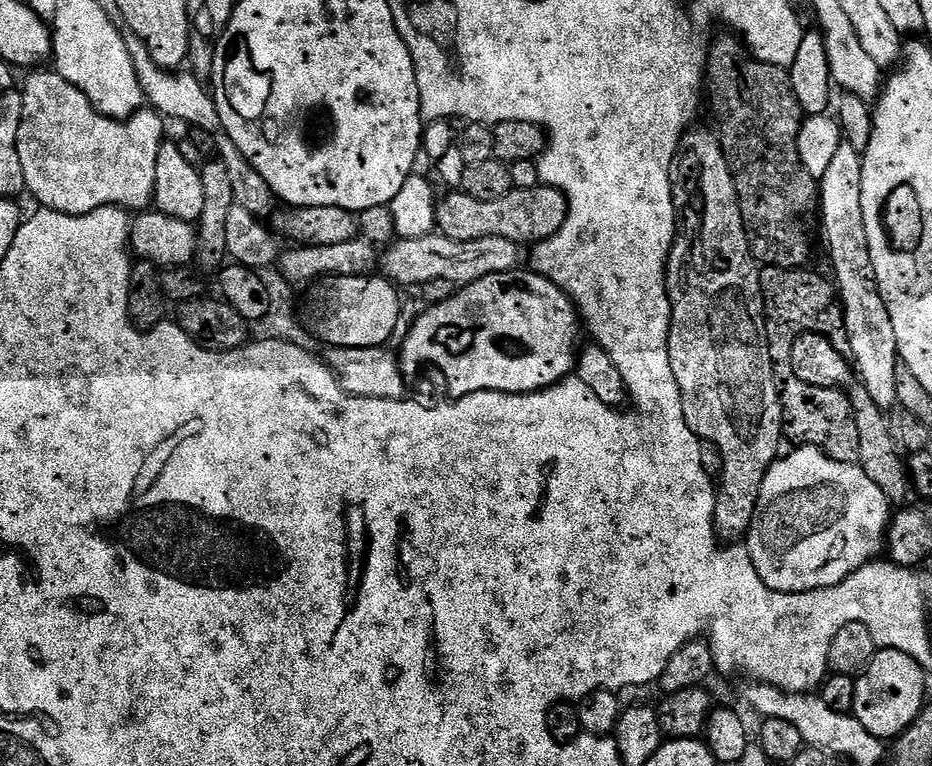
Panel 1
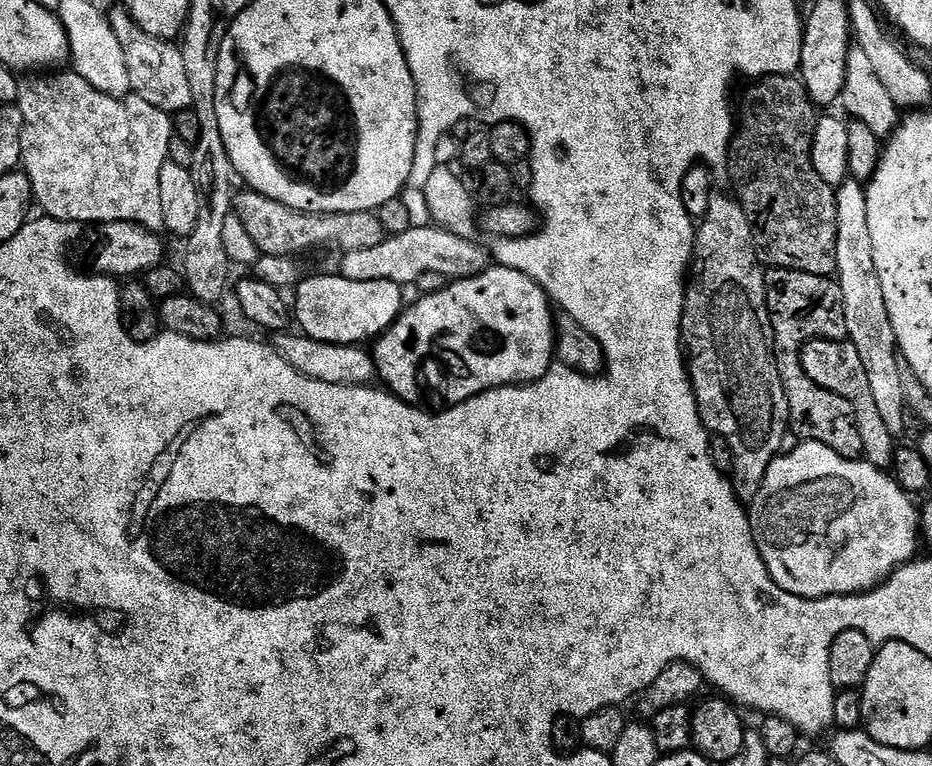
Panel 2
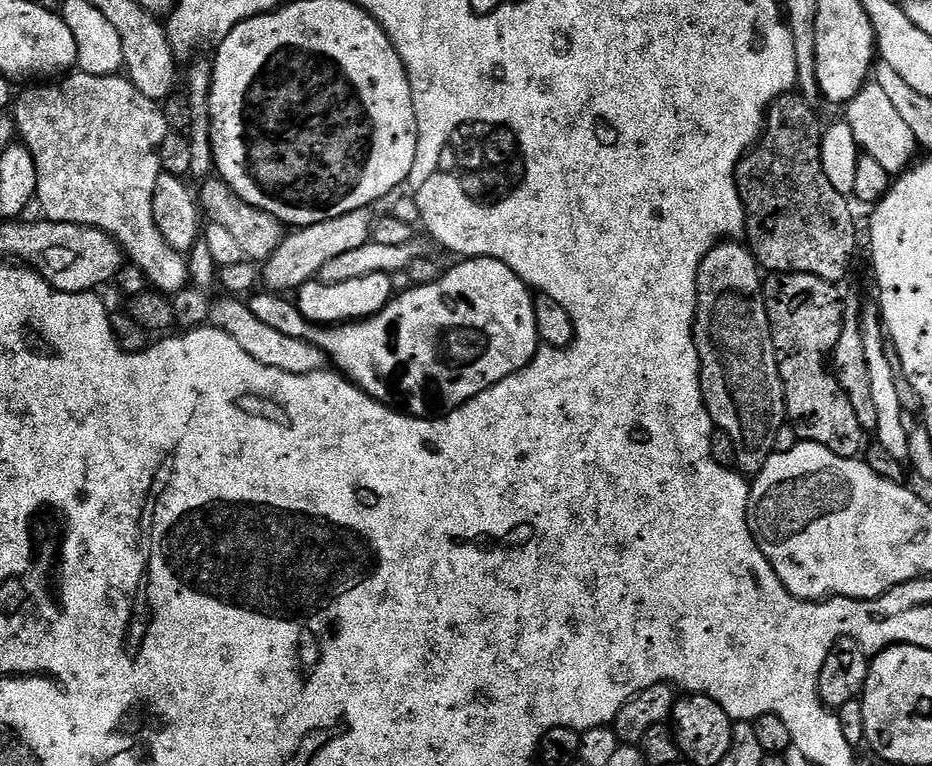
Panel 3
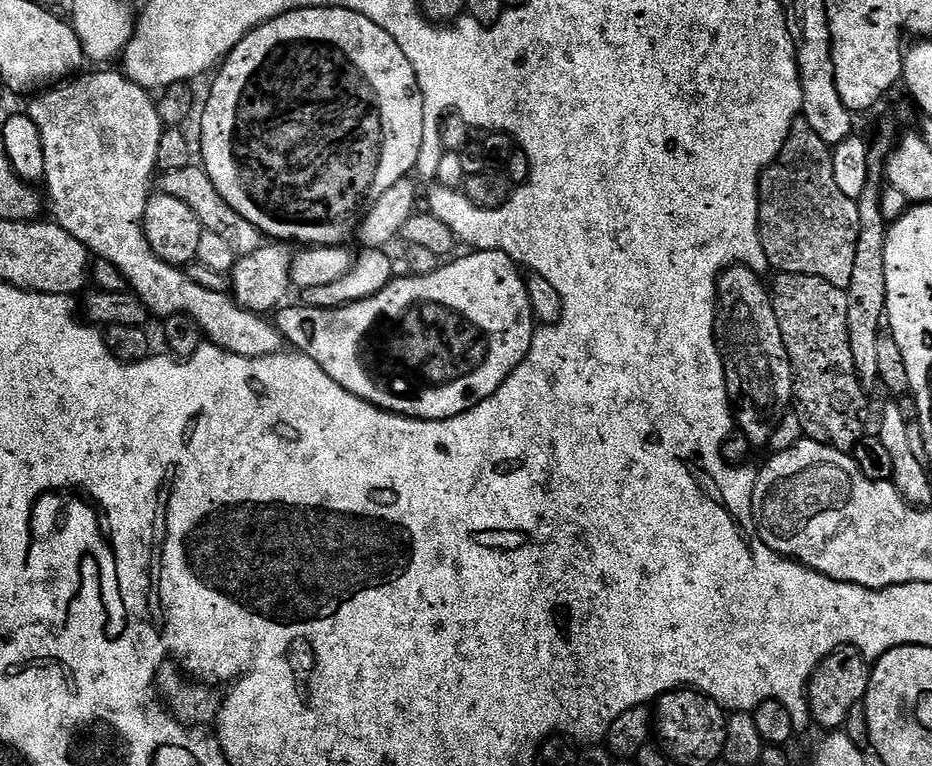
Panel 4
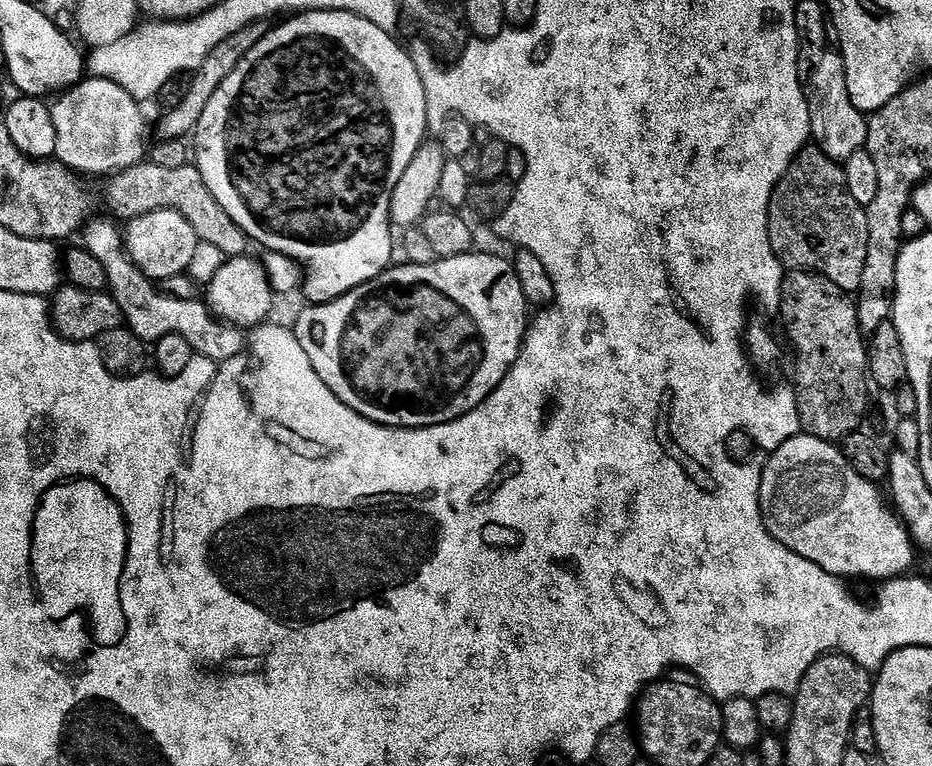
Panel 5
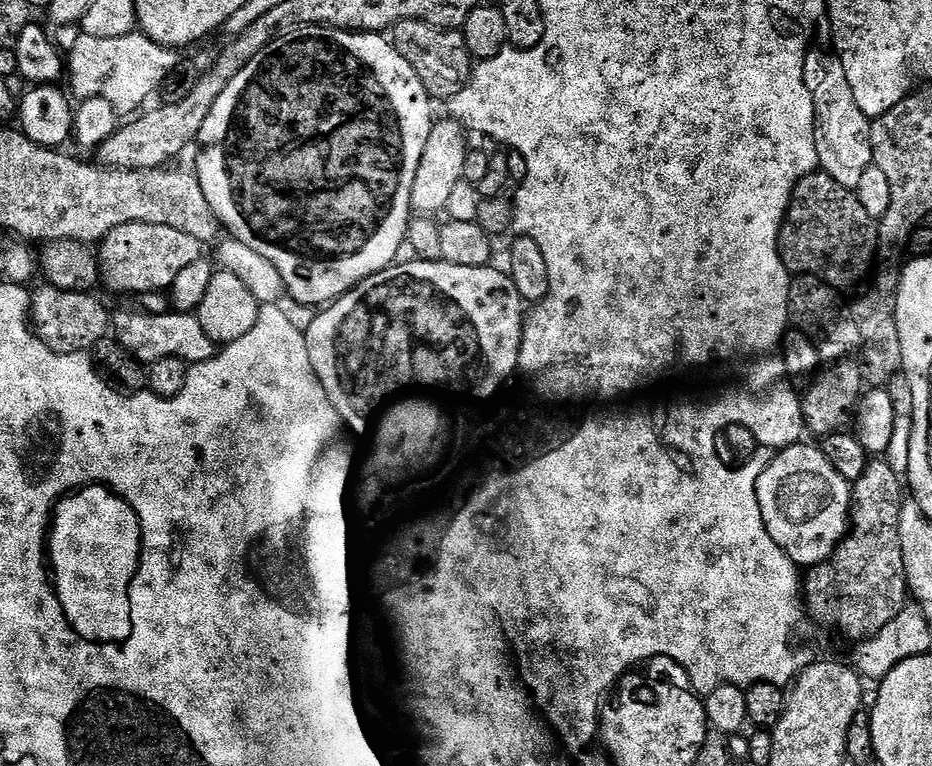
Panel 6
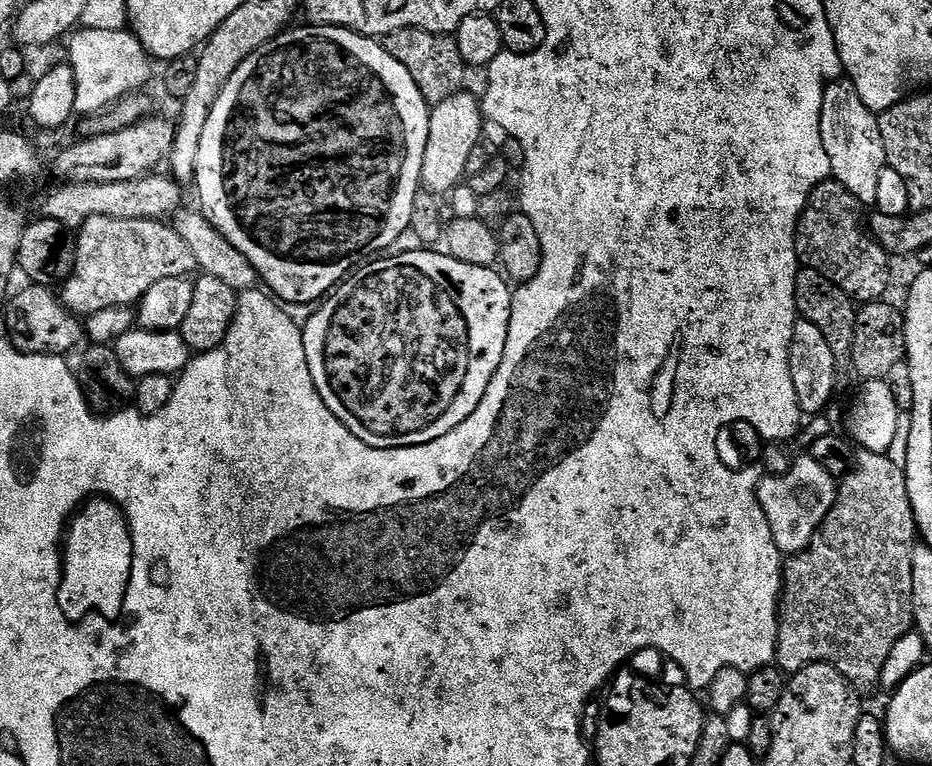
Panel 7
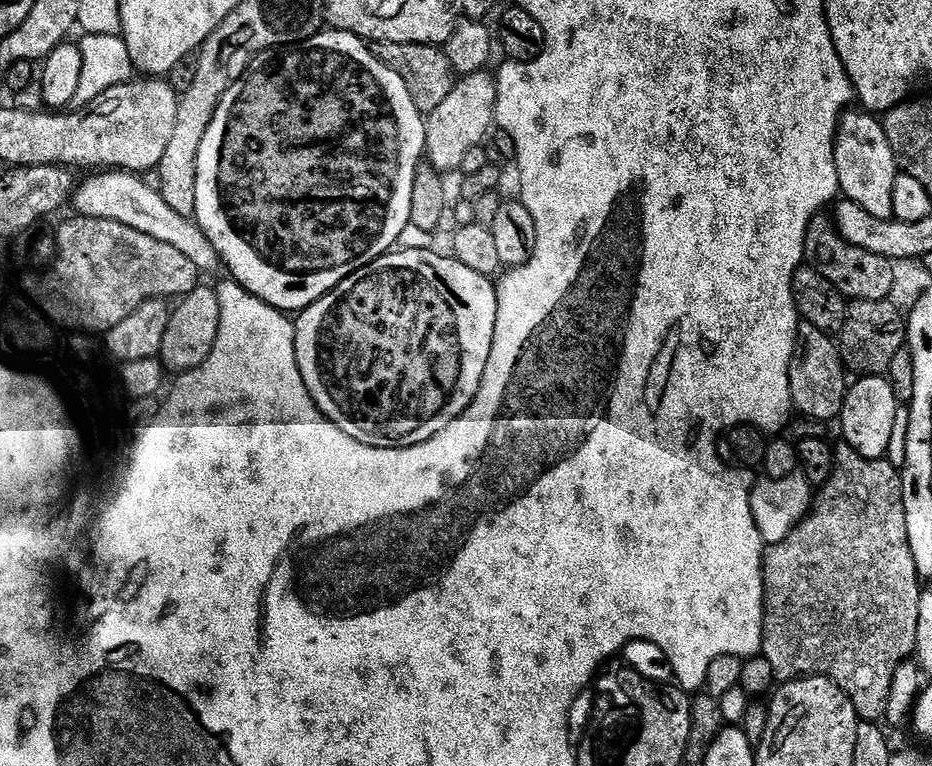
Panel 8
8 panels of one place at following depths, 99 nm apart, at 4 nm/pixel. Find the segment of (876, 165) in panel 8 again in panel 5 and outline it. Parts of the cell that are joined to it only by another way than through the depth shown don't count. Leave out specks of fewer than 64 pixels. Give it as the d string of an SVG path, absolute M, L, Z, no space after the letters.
M823 3L816 4L809 10L808 16L804 10L797 11L796 25L800 31L800 53L798 54L798 74L804 85L804 94L808 97L808 109L810 110L810 118L812 119L812 140L815 147L823 150L831 160L837 162L846 162L858 151L861 151L868 143L868 116L865 113L859 112L854 106L854 102L850 102L850 90L846 90L846 66L842 58L842 50L840 49L840 39L838 38L838 30L832 25L832 17L828 15Z

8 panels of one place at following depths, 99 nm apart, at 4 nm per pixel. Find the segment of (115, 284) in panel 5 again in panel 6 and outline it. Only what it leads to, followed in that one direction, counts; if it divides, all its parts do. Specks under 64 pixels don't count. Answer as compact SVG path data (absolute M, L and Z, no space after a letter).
M141 310L134 312L120 312L111 317L110 328L116 340L141 364L147 366L158 362L162 358L177 356L189 365L200 364L203 360L215 356L218 346L202 330L195 314L171 310L166 313L150 313Z

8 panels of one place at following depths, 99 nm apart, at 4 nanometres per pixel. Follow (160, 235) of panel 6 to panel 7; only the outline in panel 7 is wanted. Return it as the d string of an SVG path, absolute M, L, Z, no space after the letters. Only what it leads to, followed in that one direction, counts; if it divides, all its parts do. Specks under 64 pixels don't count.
M95 216L90 218L76 236L76 265L72 276L62 285L62 299L71 312L85 318L106 310L107 307L135 305L154 286L154 282L162 282L162 278L191 277L197 271L196 259L190 246L182 242L175 227L159 220L123 220L122 218L106 218Z

